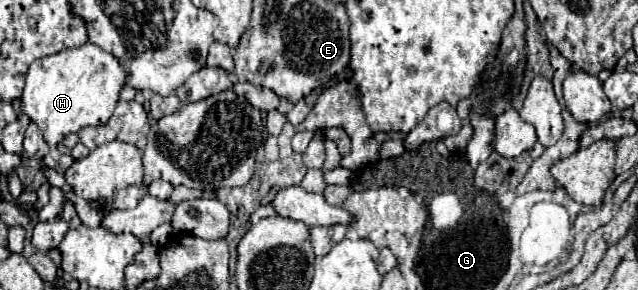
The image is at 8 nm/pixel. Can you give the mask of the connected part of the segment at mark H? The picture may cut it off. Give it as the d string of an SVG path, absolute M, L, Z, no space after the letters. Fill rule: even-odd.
M85 43L77 49L65 49L31 63L25 75L23 93L19 97L21 111L37 123L43 139L53 147L59 145L69 133L77 133L87 125L107 123L119 101L125 77L127 73L119 61L93 43Z

